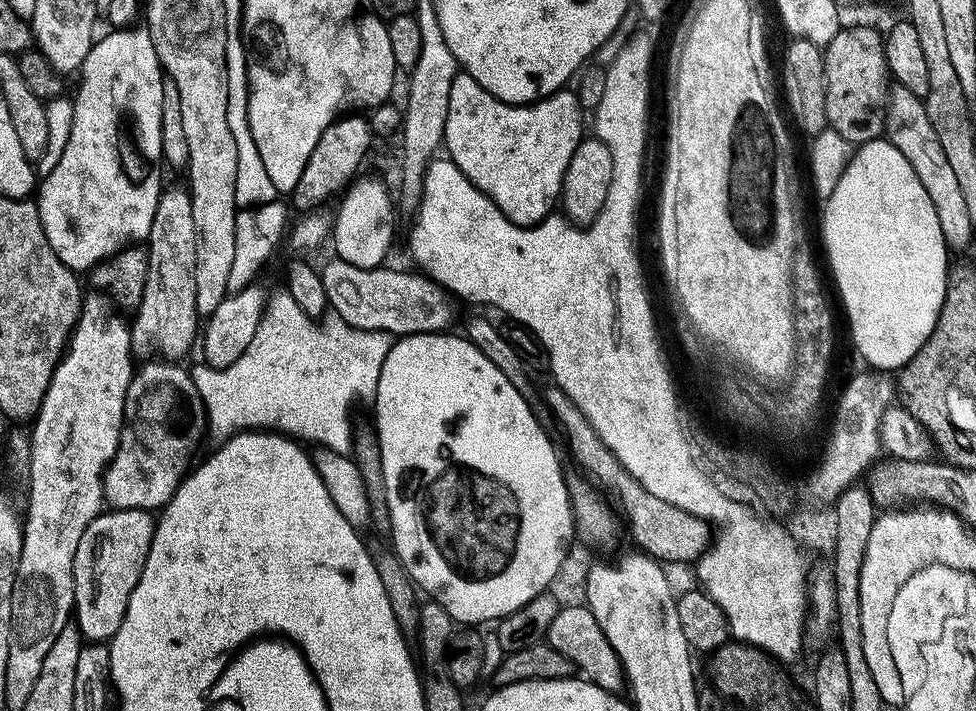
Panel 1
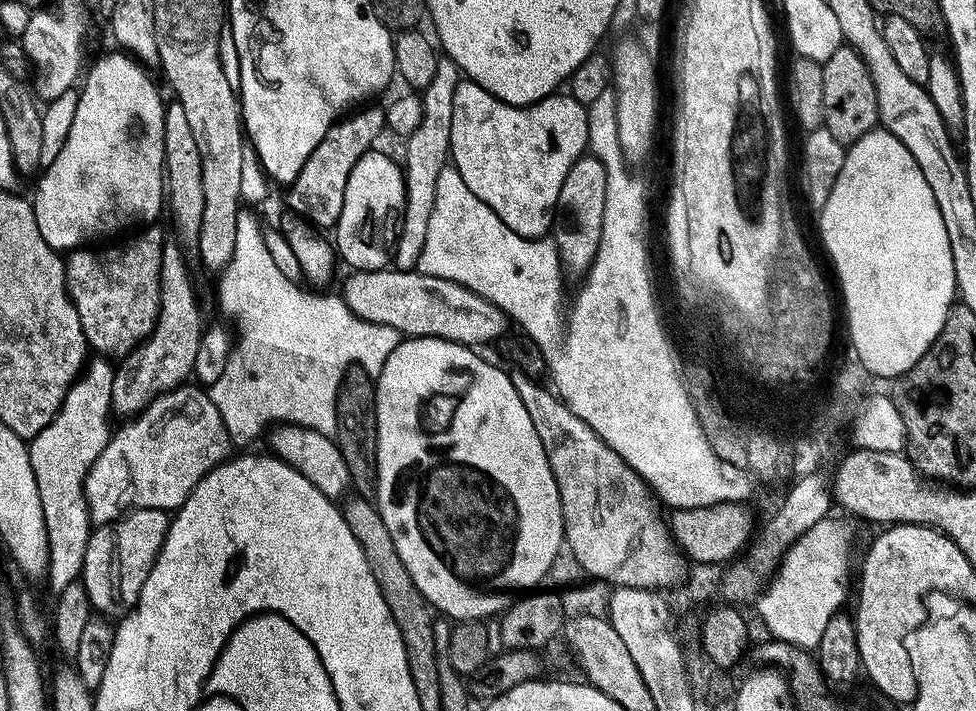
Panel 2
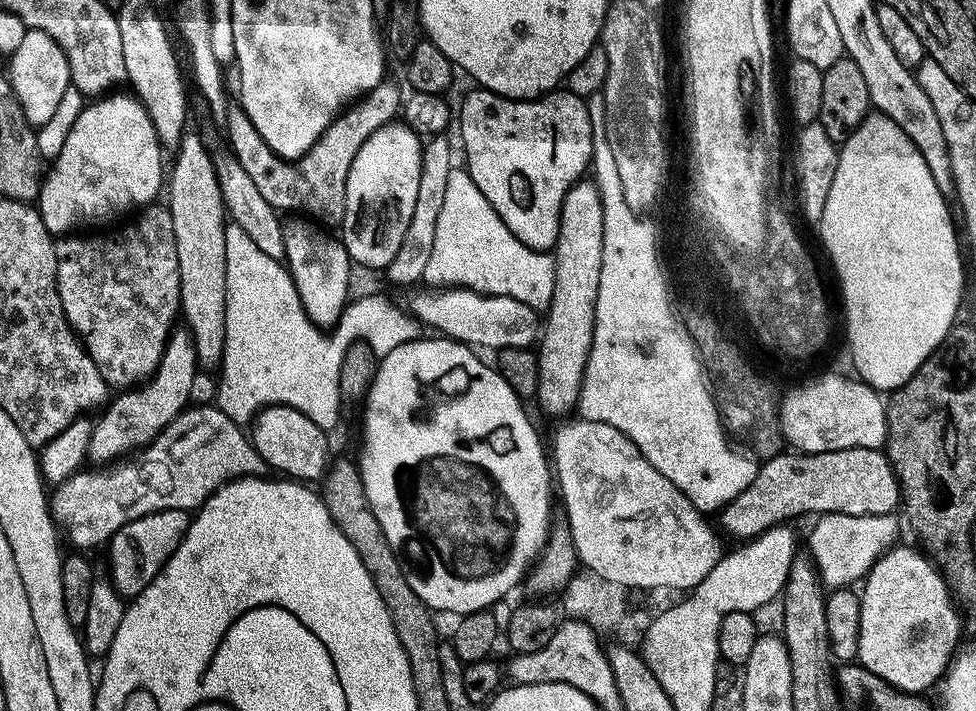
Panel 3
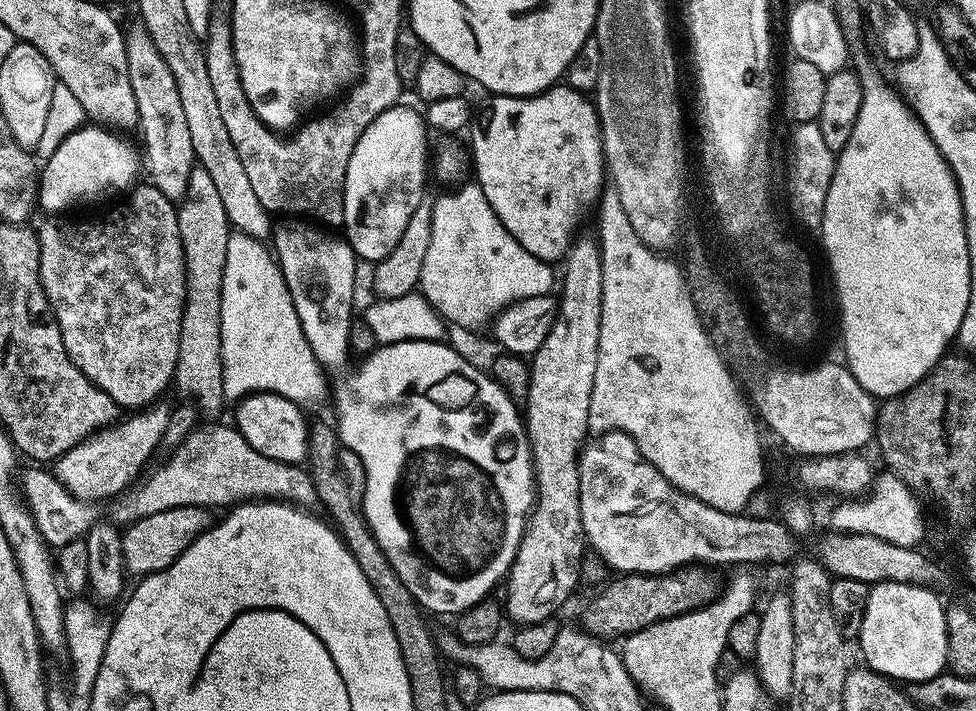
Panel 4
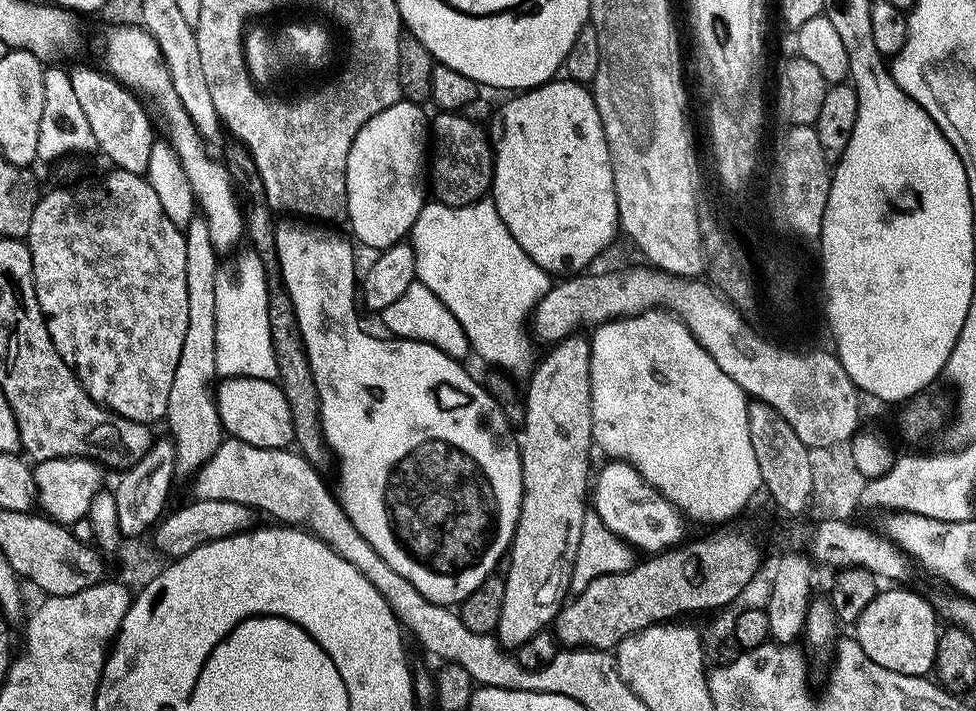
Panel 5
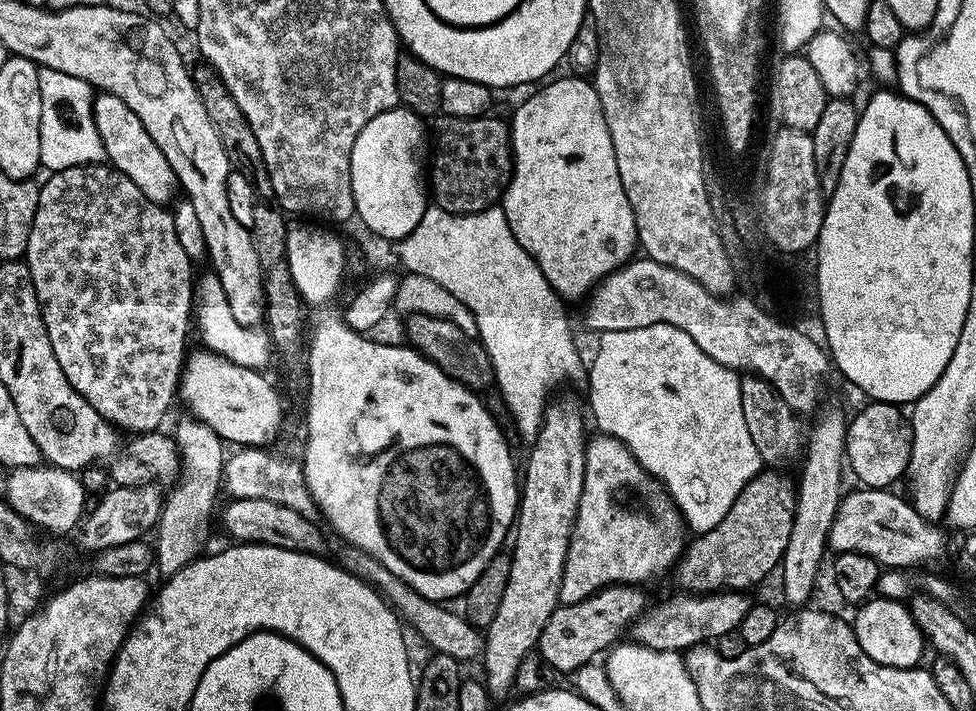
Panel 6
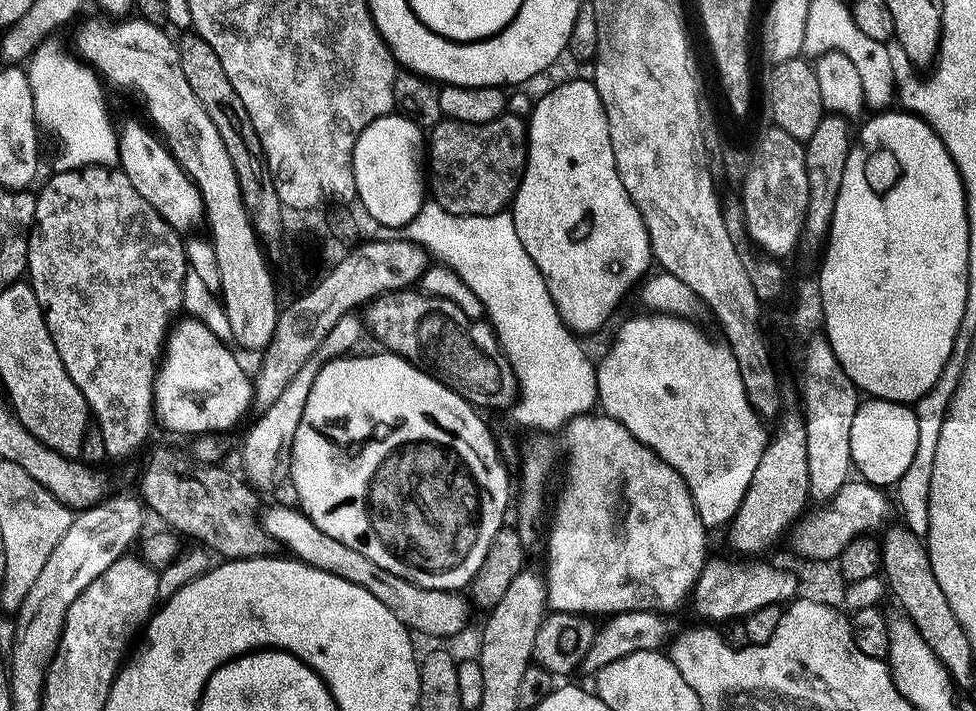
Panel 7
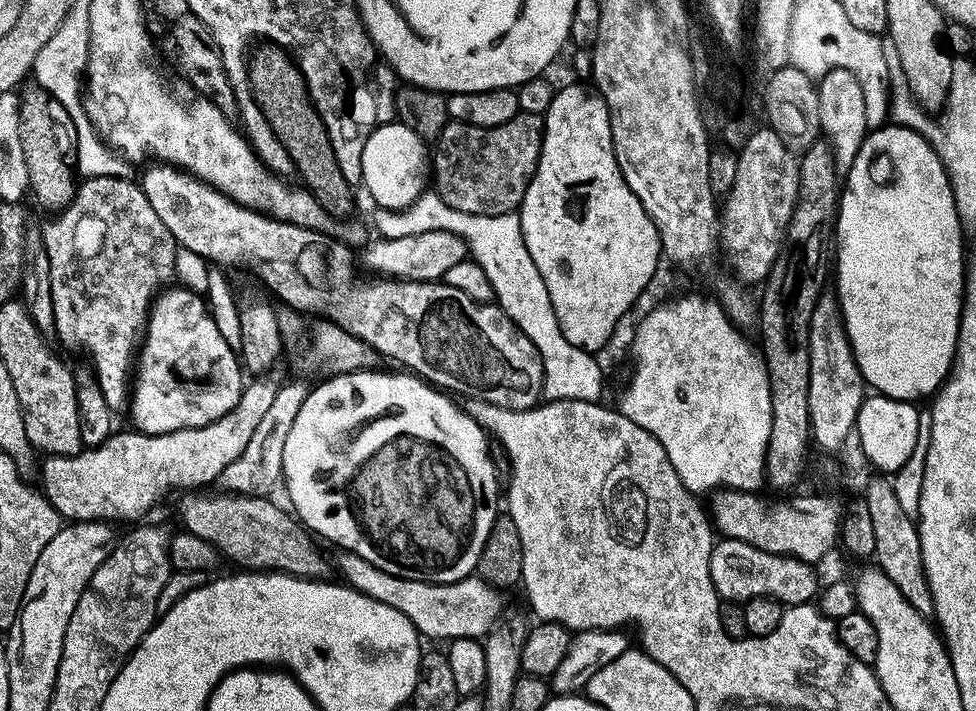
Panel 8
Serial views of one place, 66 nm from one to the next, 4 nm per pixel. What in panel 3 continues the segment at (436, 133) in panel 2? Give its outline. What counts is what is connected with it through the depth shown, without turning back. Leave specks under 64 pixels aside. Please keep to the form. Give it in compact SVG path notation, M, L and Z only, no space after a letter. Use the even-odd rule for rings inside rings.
M439 135L427 141L422 162L421 186L419 187L418 206L414 218L402 241L402 248L394 257L394 262L386 269L386 276L392 284L400 288L415 289L423 281L426 269L430 267L430 257L434 254L434 238L438 238L438 218L442 214L442 205L446 203L446 191L449 176L454 171L452 148L447 135Z

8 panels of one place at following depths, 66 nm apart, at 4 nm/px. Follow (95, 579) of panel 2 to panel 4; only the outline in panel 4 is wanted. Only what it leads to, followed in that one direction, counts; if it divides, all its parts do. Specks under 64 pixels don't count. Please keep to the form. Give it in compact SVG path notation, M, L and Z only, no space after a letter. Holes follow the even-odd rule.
M175 508L162 514L148 516L137 520L123 533L125 566L136 578L153 576L155 572L165 572L186 550L190 550L193 542L213 527L213 513L207 508Z

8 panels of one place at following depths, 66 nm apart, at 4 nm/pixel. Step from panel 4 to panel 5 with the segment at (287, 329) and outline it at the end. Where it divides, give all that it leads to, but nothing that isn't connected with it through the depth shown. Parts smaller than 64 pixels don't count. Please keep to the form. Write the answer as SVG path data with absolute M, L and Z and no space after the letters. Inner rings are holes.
M256 251L248 253L236 264L236 276L231 276L228 270L218 274L218 362L217 373L230 380L271 380L275 381L280 375L276 351L272 341L272 326L270 324L270 273L263 262L262 256Z

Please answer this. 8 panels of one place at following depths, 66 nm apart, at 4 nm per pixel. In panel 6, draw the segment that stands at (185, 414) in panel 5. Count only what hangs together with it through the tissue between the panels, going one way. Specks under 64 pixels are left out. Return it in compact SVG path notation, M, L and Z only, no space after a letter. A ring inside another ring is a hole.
M187 418L174 431L174 439L183 461L182 475L172 497L169 495L164 503L164 513L160 515L158 533L160 545L155 545L158 572L164 578L176 576L186 570L194 561L205 555L204 547L208 544L208 523L216 512L216 499L222 496L224 482L224 465L226 463L225 441L210 426L195 418Z

